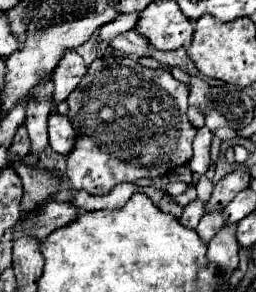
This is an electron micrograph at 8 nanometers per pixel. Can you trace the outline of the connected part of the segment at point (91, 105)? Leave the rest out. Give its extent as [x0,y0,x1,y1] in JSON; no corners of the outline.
[66,56,196,196]

